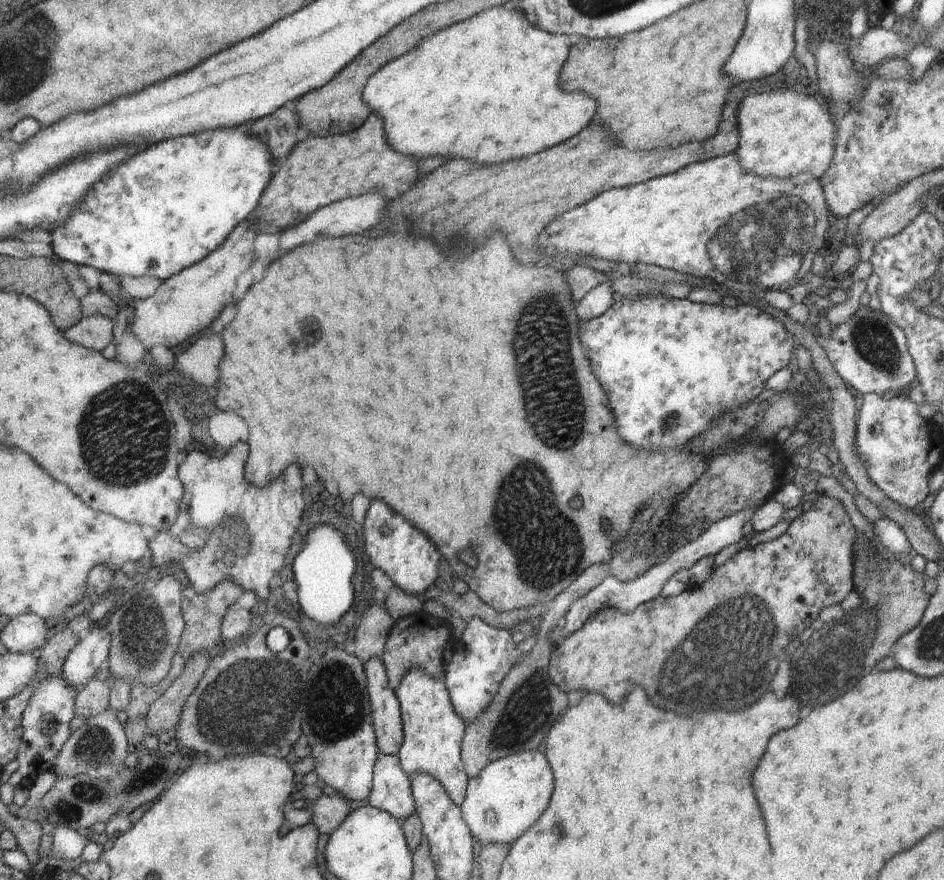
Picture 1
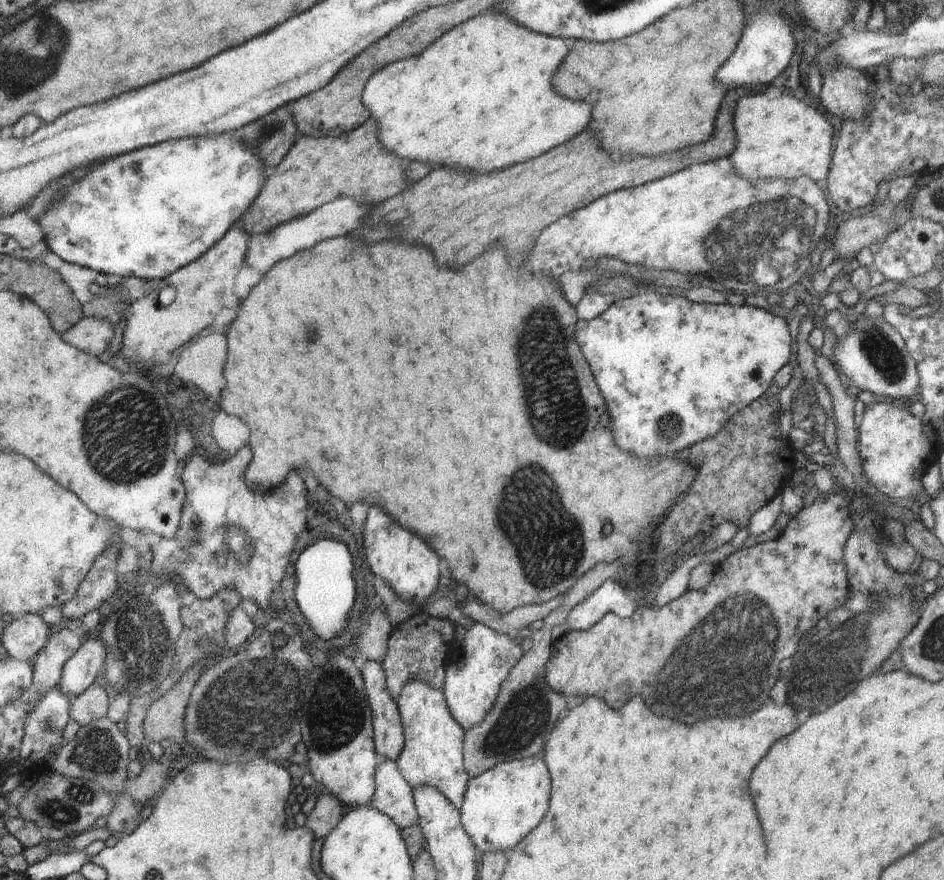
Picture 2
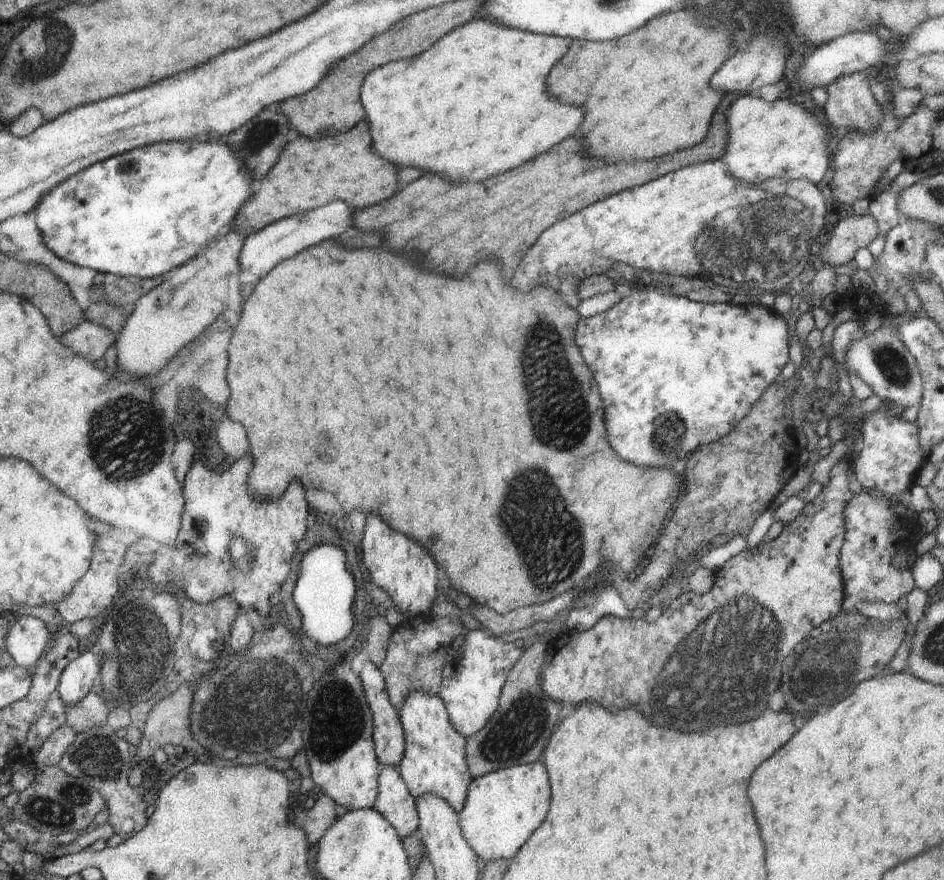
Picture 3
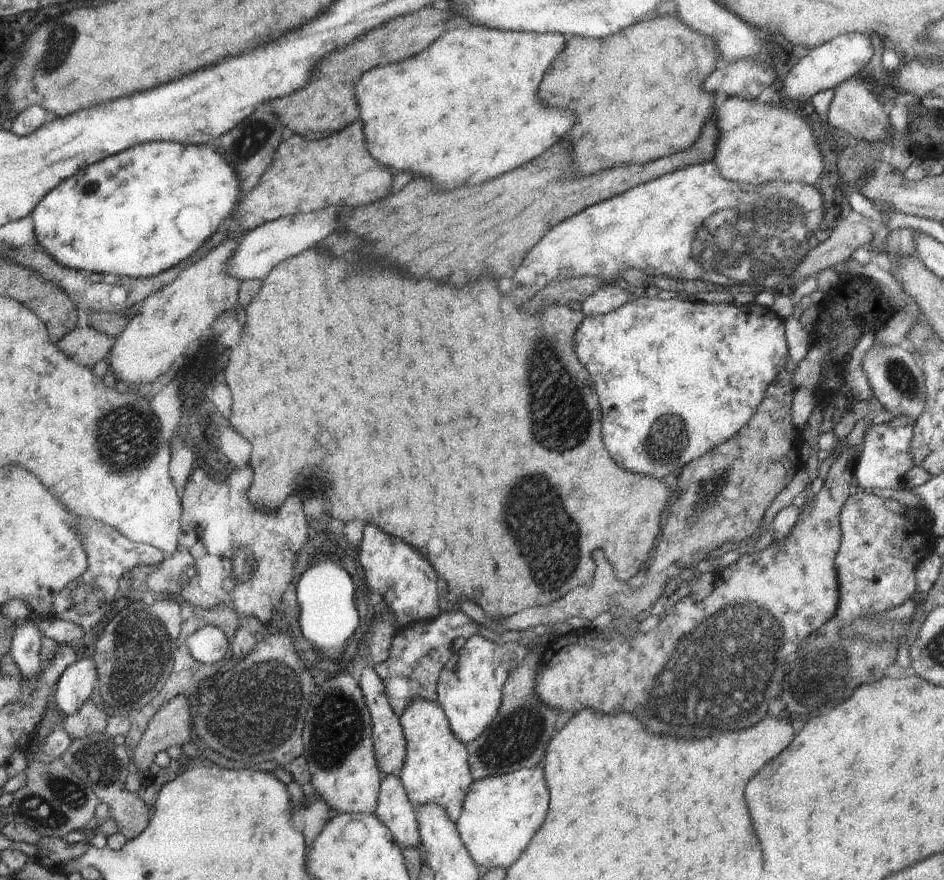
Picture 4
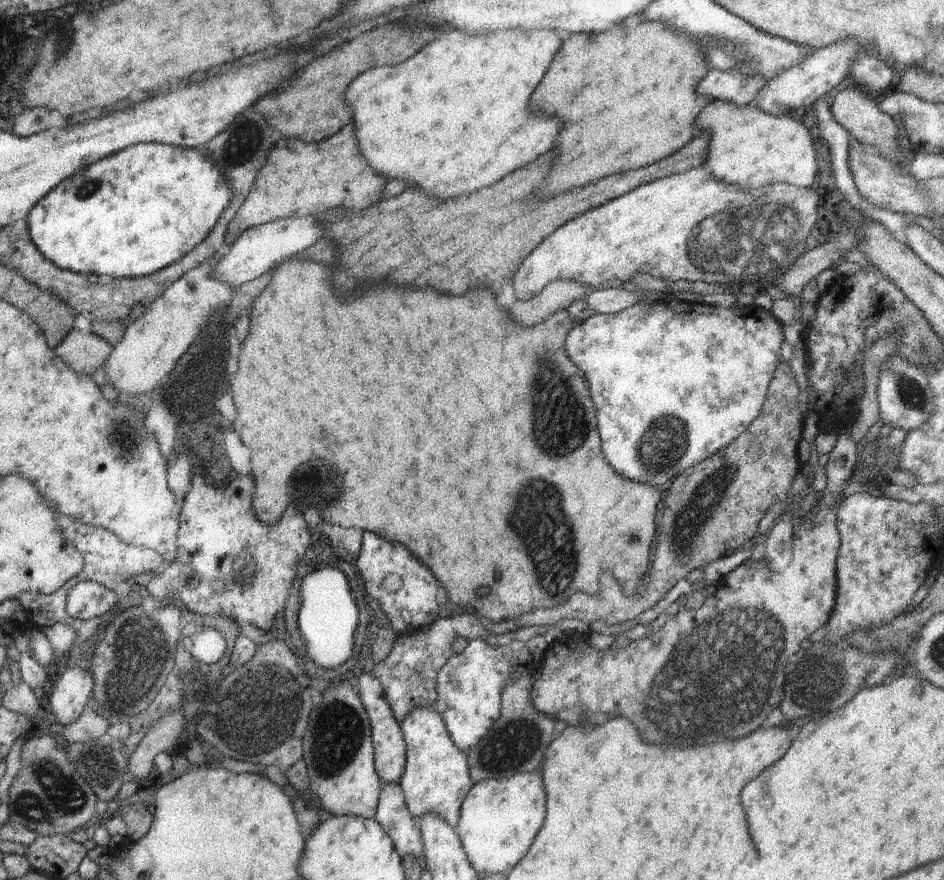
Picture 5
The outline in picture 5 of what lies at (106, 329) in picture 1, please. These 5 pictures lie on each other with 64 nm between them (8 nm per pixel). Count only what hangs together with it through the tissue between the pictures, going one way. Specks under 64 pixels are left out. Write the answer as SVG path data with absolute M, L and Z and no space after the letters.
M72 329L54 349L56 356L78 374L92 376L98 368L102 368L106 359L112 354L113 346L102 340L95 333L84 334Z

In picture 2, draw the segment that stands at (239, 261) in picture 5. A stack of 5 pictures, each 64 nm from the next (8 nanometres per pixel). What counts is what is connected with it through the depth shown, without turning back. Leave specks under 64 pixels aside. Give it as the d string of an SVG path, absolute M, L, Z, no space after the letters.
M352 198L336 199L320 208L316 208L316 210L306 214L306 216L300 216L300 218L295 218L290 222L278 224L268 234L264 234L262 240L251 238L250 242L248 242L244 264L245 266L255 268L264 276L278 260L294 256L298 250L310 248L310 246L314 246L320 240L328 240L328 238L336 238L336 236L346 236L348 232L356 231L356 228L360 228L366 222L371 209L374 213L375 206L360 204L360 202L352 200Z

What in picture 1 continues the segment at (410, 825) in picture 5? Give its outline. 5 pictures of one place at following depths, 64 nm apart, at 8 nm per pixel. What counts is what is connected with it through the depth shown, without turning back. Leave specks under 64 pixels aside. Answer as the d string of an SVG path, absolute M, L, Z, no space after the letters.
M378 755L368 802L372 808L387 812L400 824L416 813L411 779L402 770L398 755Z

